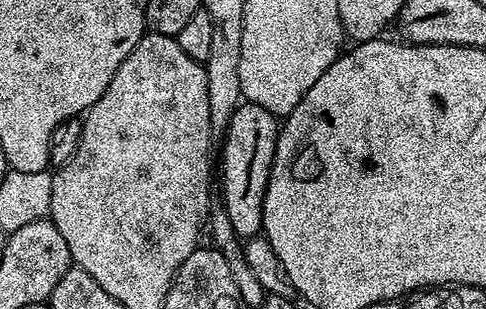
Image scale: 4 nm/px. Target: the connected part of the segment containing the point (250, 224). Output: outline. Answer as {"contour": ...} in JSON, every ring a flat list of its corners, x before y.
{"contour":[[243,101,238,104,232,121,221,136,224,209,228,213,228,221,232,221,232,229,243,240,255,238,262,230,264,193,276,153,279,130,279,120,268,113,268,109]]}

